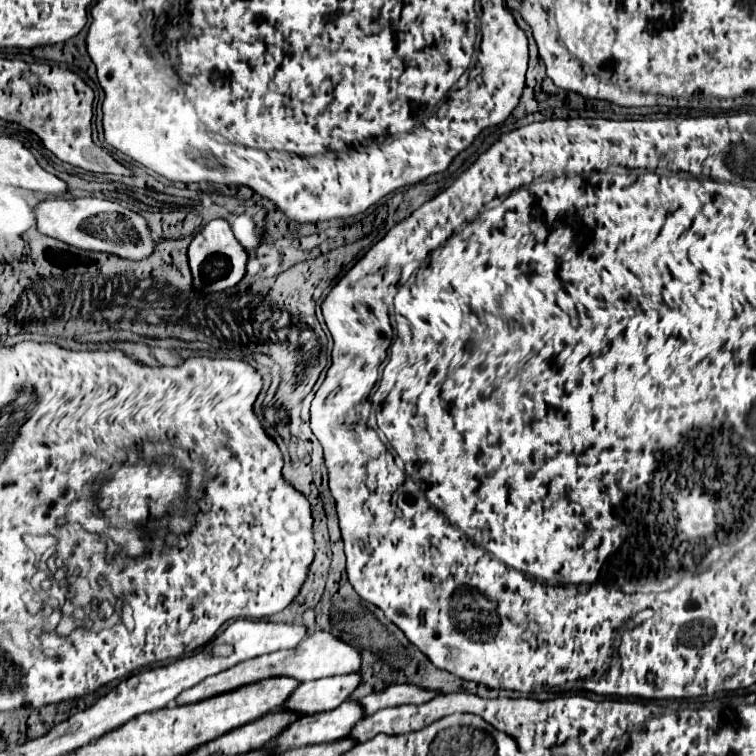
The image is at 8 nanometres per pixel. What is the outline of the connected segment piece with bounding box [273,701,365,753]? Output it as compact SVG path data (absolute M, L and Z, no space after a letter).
M345 701L337 709L321 711L315 715L301 717L289 725L279 739L275 739L275 751L287 751L303 745L317 745L341 739L351 733L351 729L365 719L365 711L359 701Z

